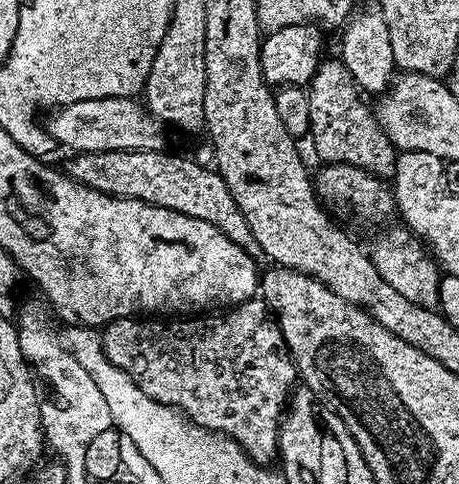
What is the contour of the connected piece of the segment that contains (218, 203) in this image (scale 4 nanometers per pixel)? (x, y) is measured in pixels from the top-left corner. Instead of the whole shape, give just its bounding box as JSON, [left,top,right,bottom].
[65,150,263,257]

